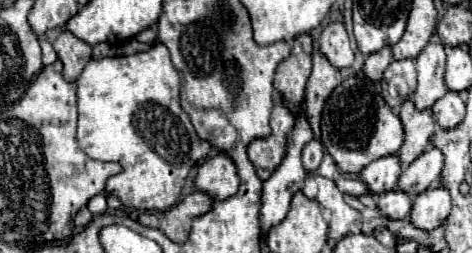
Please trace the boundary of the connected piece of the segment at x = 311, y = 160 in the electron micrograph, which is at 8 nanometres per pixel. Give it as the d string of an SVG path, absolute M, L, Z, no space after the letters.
M310 141L304 151L302 151L302 165L306 173L314 173L322 161L322 143L320 141Z

